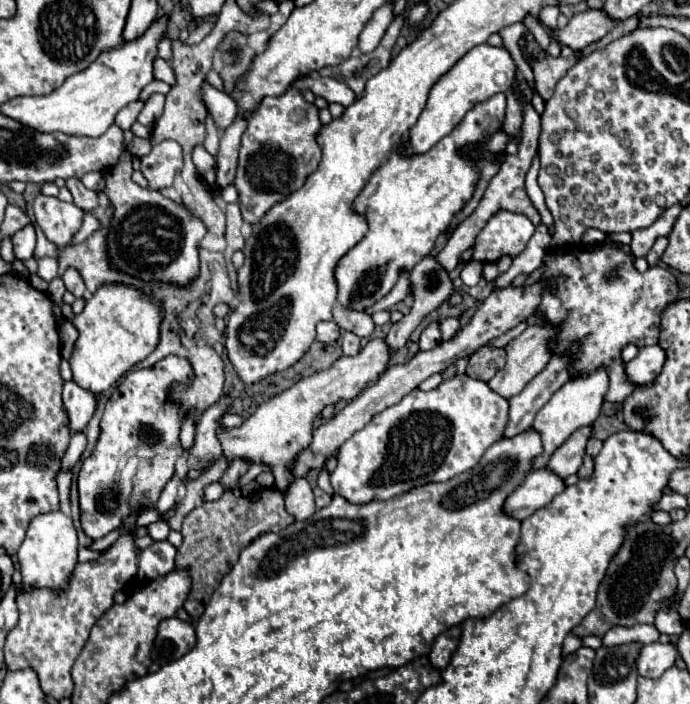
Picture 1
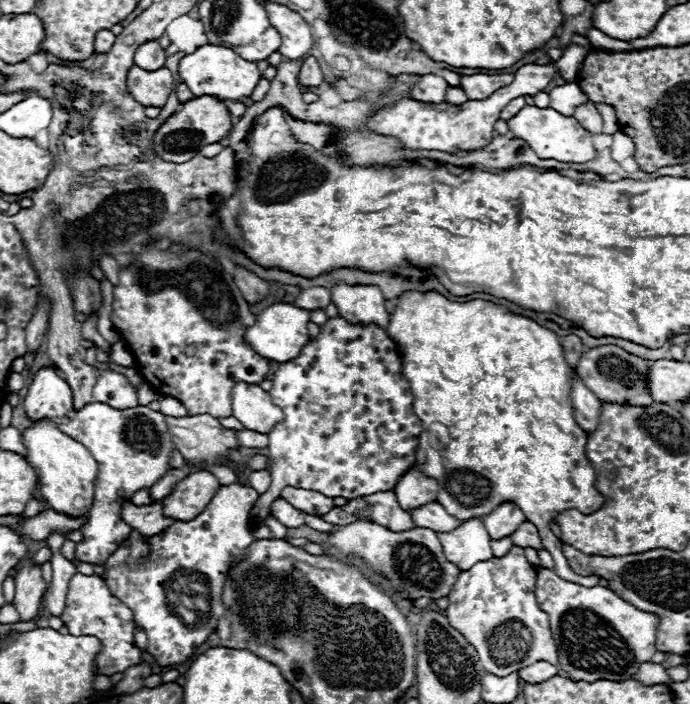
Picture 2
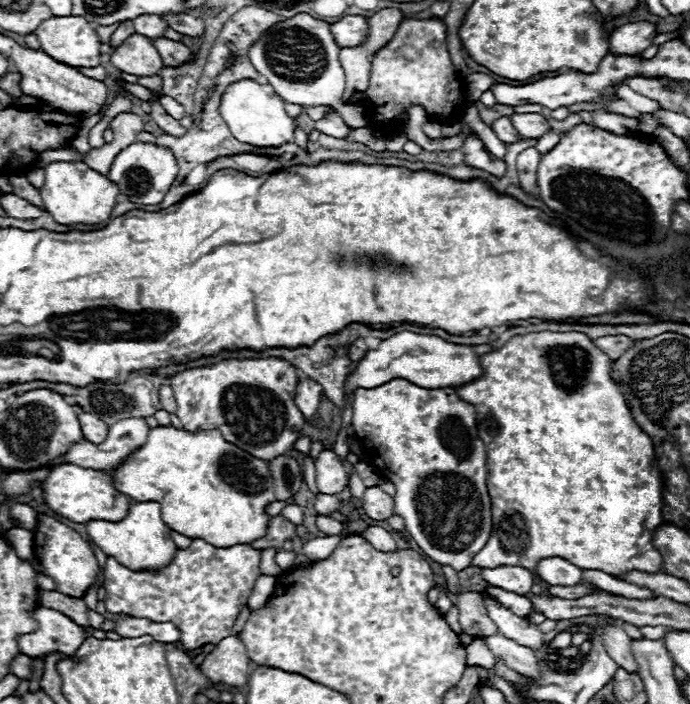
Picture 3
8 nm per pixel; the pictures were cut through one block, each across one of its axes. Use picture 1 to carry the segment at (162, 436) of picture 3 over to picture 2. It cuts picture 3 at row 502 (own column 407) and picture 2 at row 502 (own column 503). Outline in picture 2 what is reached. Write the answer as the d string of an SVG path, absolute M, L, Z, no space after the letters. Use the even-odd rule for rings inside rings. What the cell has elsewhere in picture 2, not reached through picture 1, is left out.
M92 402L86 404L82 410L74 412L70 422L60 424L58 426L66 436L70 436L72 440L80 442L82 446L86 446L90 450L90 454L94 456L96 464L98 464L98 478L96 478L96 490L94 490L94 506L88 512L88 520L84 526L80 526L80 532L84 536L82 542L76 542L76 550L74 556L78 562L88 562L88 564L104 564L106 558L118 548L118 544L130 534L130 526L120 518L120 510L122 510L122 502L130 500L134 492L144 490L144 488L152 488L170 468L170 452L174 452L174 442L172 436L168 432L168 424L164 414L150 410L148 406L136 406L136 408L128 408L128 410L114 410L108 408L108 404L102 402Z

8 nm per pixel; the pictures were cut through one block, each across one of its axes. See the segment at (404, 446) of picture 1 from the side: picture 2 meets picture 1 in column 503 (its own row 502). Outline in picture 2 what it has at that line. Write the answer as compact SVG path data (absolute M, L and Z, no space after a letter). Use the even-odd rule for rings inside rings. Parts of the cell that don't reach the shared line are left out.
M418 464L408 468L394 486L396 500L398 500L400 508L404 508L404 510L412 510L412 508L416 510L424 504L436 502L438 490L440 490L438 482L434 478L422 474Z

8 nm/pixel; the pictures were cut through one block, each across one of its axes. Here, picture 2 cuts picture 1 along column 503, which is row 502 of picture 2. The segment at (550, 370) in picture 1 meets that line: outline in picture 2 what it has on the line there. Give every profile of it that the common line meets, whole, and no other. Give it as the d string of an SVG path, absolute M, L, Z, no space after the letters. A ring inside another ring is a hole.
M438 502L426 504L418 510L410 510L412 518L416 520L416 526L432 528L434 532L452 532L460 526L460 520L450 516Z

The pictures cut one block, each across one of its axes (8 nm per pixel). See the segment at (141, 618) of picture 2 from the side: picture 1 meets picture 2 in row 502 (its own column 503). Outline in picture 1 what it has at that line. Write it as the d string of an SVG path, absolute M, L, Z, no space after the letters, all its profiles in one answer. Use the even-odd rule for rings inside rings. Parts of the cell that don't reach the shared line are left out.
M498 210L476 236L472 260L496 262L504 254L516 256L526 248L534 230L534 224L524 214Z

